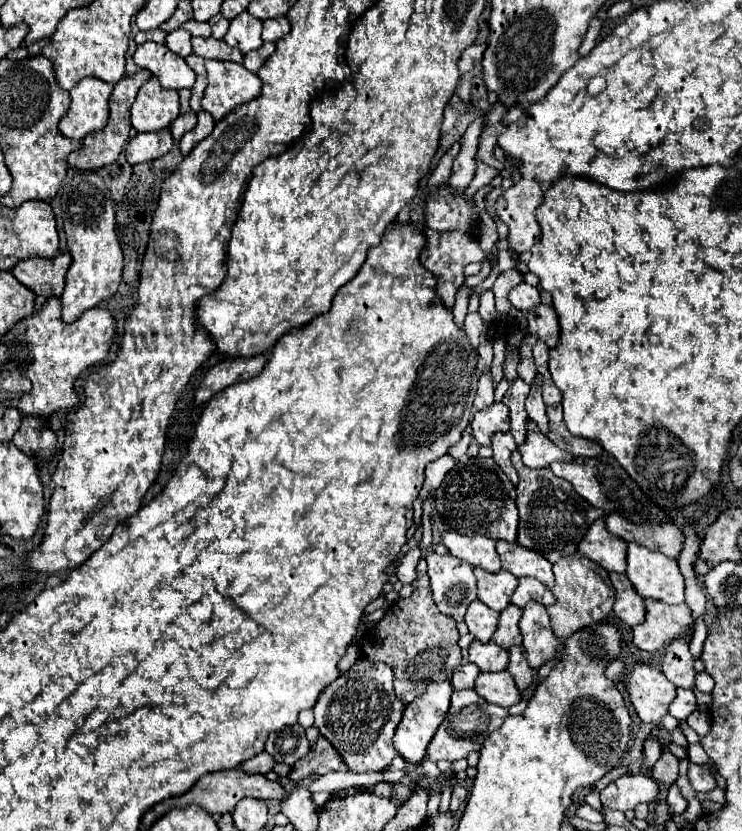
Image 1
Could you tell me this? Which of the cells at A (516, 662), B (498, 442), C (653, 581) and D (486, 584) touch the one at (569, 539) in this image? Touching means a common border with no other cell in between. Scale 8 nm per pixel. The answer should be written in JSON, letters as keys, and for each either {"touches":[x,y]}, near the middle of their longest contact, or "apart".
{"A":"apart","B":{"touches":[516,472]},"C":"apart","D":"apart"}

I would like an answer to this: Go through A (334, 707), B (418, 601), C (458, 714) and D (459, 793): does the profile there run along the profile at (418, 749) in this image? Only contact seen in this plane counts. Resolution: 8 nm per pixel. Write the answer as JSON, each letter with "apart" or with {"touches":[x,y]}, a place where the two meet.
{"A":{"touches":[394,731]},"B":{"touches":[425,690]},"C":{"touches":[440,725]},"D":"apart"}

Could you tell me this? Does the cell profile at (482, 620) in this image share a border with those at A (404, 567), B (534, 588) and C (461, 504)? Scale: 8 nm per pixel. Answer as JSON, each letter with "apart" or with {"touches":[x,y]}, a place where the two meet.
{"A":"apart","B":"apart","C":"apart"}

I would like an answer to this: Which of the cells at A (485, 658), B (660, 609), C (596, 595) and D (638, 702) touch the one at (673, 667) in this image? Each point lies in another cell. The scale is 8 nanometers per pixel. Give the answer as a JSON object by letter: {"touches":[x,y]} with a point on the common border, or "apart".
{"A":"apart","B":{"touches":[673,640]},"C":"apart","D":{"touches":[667,678]}}

